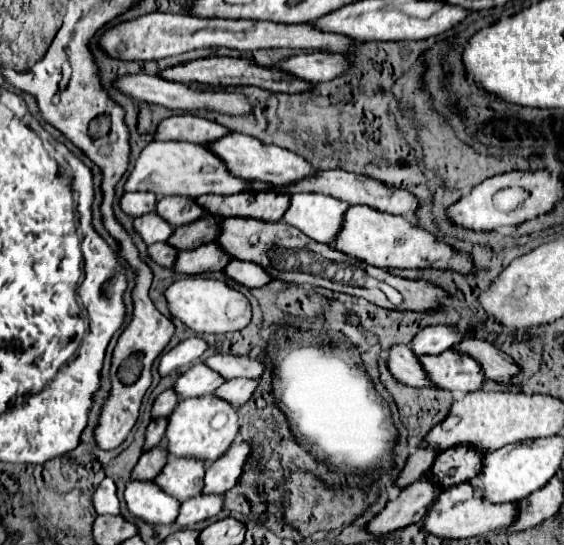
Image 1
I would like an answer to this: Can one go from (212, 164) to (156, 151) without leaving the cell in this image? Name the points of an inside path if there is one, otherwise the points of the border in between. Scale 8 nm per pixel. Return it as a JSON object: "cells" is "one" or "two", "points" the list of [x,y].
{"cells":"one","points":[[185,157]]}

